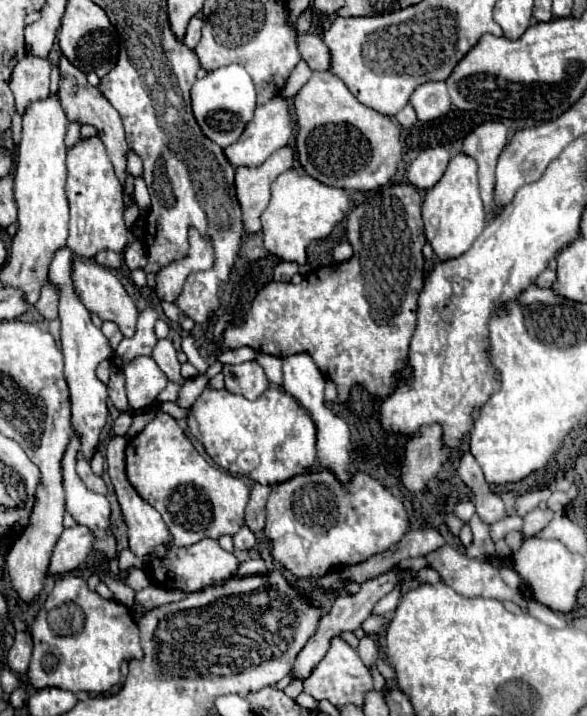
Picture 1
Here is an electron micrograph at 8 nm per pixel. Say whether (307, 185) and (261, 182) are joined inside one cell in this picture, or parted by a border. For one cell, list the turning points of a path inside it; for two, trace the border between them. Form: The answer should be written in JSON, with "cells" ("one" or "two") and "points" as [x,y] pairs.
{"cells":"two","points":[[260,232],[262,230],[260,217],[269,205],[270,189],[273,180],[279,174],[286,172],[289,168],[296,165]]}

